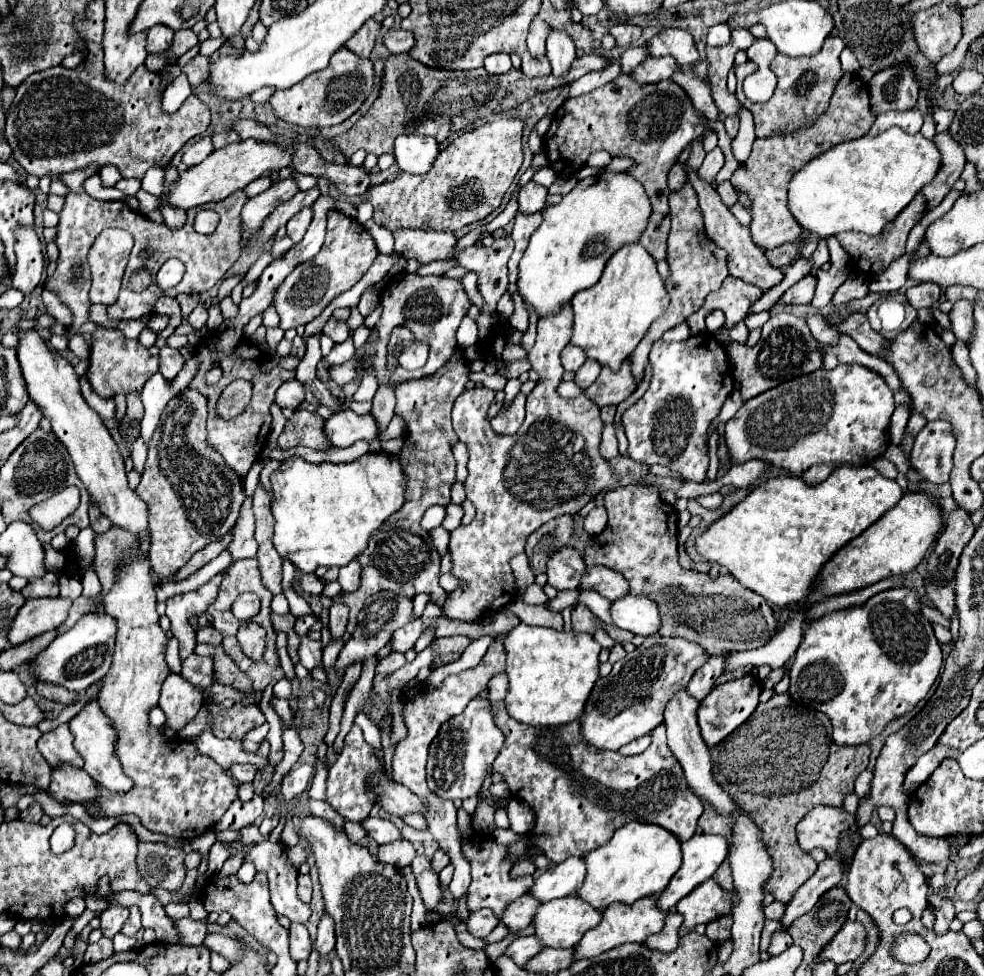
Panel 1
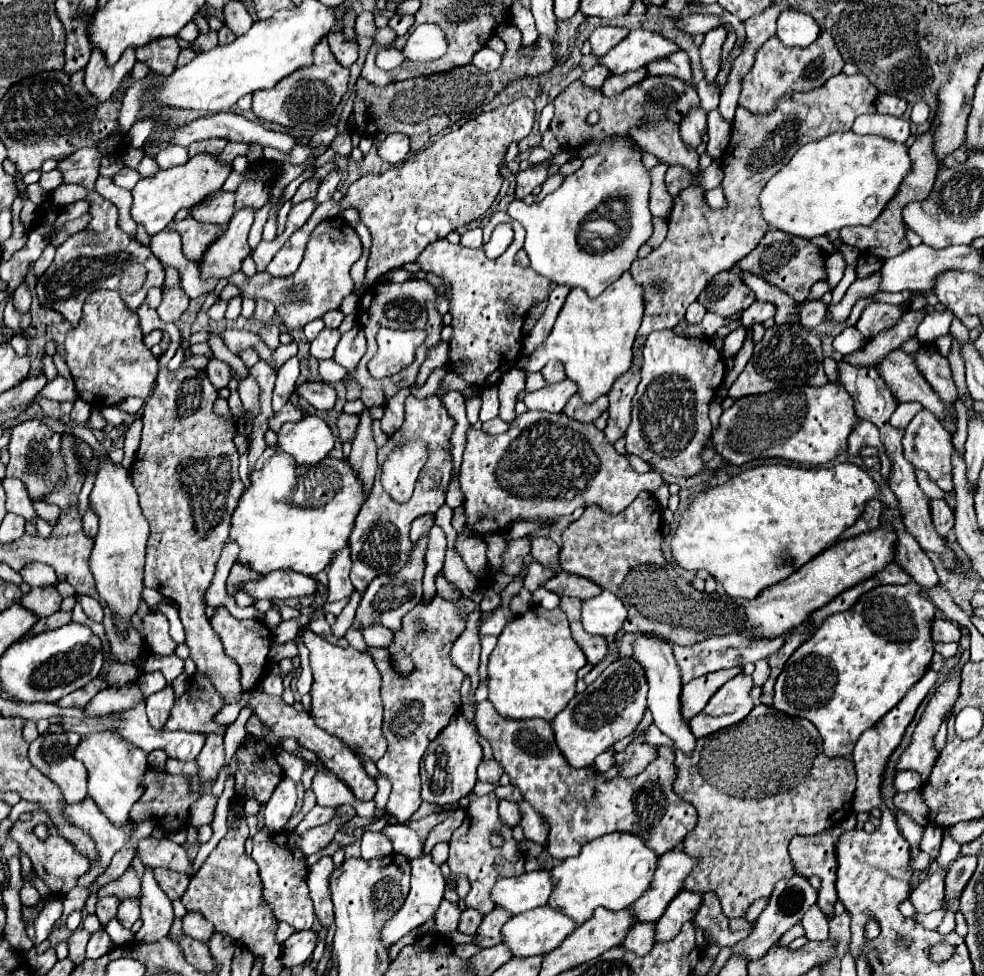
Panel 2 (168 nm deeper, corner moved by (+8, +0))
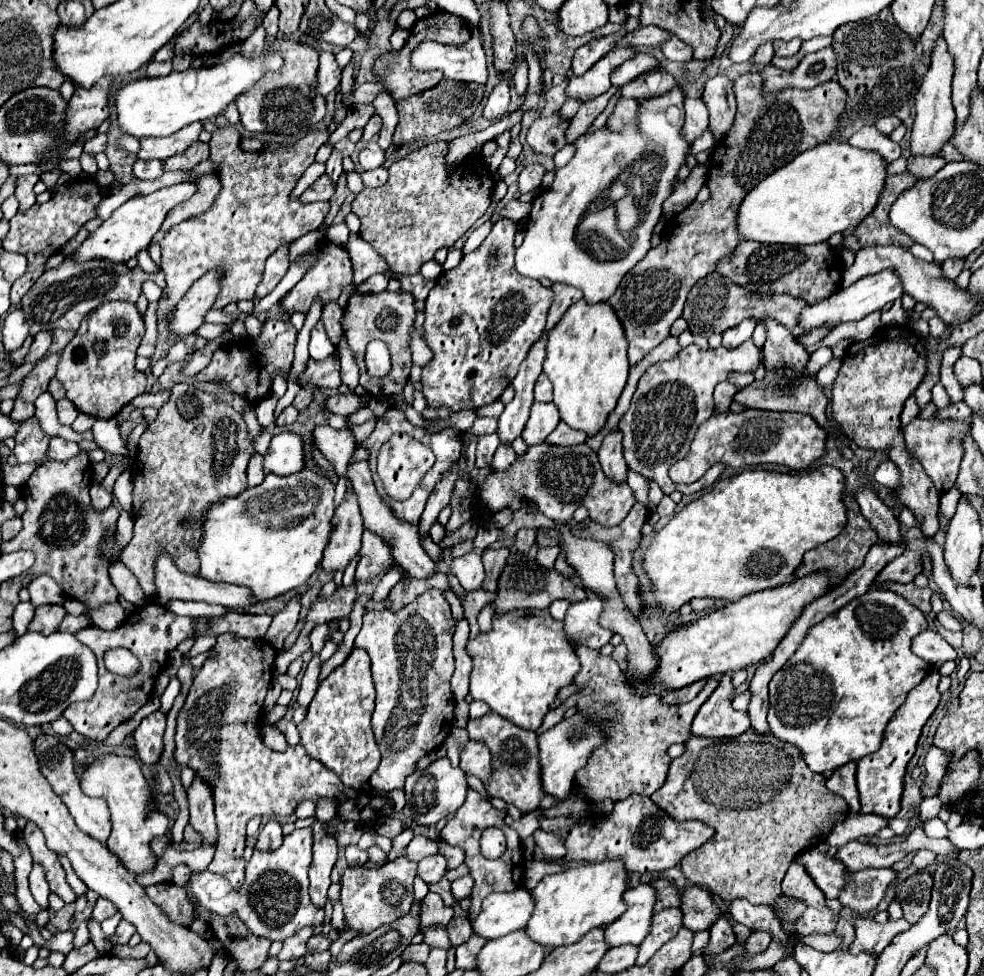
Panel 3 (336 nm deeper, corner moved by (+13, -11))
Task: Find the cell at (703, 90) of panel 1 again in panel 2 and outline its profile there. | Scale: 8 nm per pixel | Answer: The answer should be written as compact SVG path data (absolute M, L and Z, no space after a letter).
M676 51L658 61L650 61L646 71L648 71L648 75L672 75L672 77L680 77L680 79L692 83L690 59L684 51Z

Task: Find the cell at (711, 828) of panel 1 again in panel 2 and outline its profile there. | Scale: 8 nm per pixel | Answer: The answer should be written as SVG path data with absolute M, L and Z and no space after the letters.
M756 705L744 721L698 739L692 755L676 751L674 765L678 771L674 793L692 803L698 811L698 825L684 839L684 853L696 857L698 865L688 875L682 889L716 893L728 919L744 917L752 901L770 897L780 879L794 875L788 857L788 843L792 837L800 833L816 835L834 827L844 821L852 809L852 793L856 785L852 761L824 757L820 735L812 723L800 717L788 717L766 705Z

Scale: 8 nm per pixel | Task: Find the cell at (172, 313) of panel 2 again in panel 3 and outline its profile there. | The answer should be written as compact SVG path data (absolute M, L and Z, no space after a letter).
M233 126L219 128L211 142L211 160L217 164L221 192L209 212L199 218L173 226L161 244L161 270L165 272L165 296L157 304L157 320L167 322L175 304L185 296L189 286L207 270L223 268L221 292L215 308L225 308L235 300L253 300L255 288L263 278L265 260L281 246L303 234L317 230L329 212L329 202L301 204L289 200L289 192L313 164L317 150L327 142L329 132L309 132L287 152L243 152L239 150L239 132Z

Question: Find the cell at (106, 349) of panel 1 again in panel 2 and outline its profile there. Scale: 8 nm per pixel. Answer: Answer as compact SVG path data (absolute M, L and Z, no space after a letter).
M108 289L88 295L80 323L66 335L64 359L74 377L78 397L92 407L118 405L126 397L148 397L158 375L158 359L142 343L136 311L126 307L118 291Z

